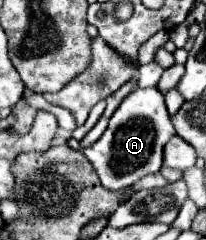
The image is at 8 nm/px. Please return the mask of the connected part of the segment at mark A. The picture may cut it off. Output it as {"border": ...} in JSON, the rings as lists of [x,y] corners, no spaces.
{"border":[[[136,89],[114,111],[104,135],[82,153],[94,165],[100,183],[110,191],[118,191],[150,173],[158,173],[162,167],[162,149],[174,135],[176,131],[170,123],[164,95],[158,89]]]}

